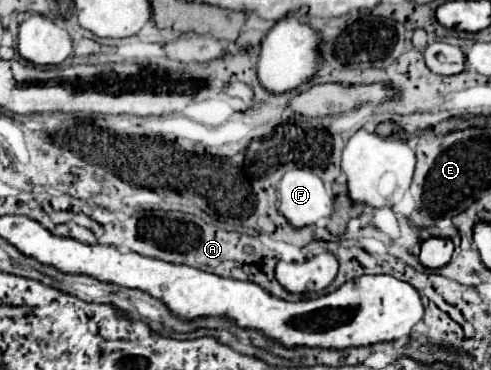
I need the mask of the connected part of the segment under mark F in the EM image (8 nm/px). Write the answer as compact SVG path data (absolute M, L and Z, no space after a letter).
M295 167L277 185L279 213L293 227L307 227L333 213L333 195L311 169Z

